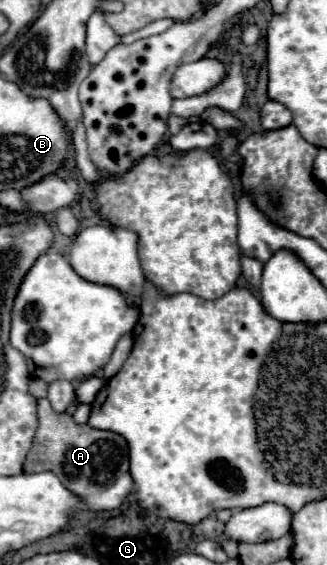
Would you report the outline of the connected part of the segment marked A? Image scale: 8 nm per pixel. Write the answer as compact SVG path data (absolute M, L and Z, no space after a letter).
M39 399L37 413L39 429L23 465L23 473L55 473L59 481L87 505L89 511L117 509L133 487L125 439L121 435L117 437L117 433L113 431L99 431L89 425L75 423L69 413L53 411L47 399Z

